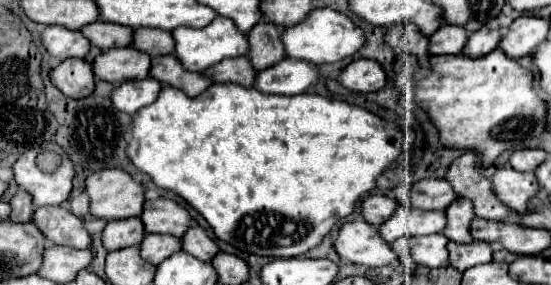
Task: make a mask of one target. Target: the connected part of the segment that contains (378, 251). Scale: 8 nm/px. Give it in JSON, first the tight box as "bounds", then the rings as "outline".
{"bounds":[333,221,397,267],"outline":[[[351,221],[341,225],[333,249],[341,259],[365,267],[389,265],[389,255],[397,257],[389,243],[385,243],[375,227],[365,221]]]}

